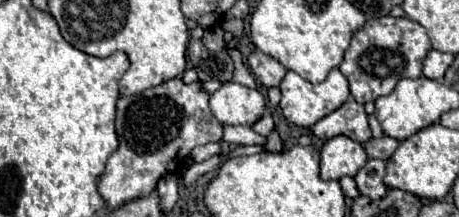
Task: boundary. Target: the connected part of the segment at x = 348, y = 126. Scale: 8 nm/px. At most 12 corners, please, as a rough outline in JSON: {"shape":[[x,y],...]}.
{"shape":[[349,98],[321,118],[313,134],[321,140],[349,136],[369,142],[363,104]]}

